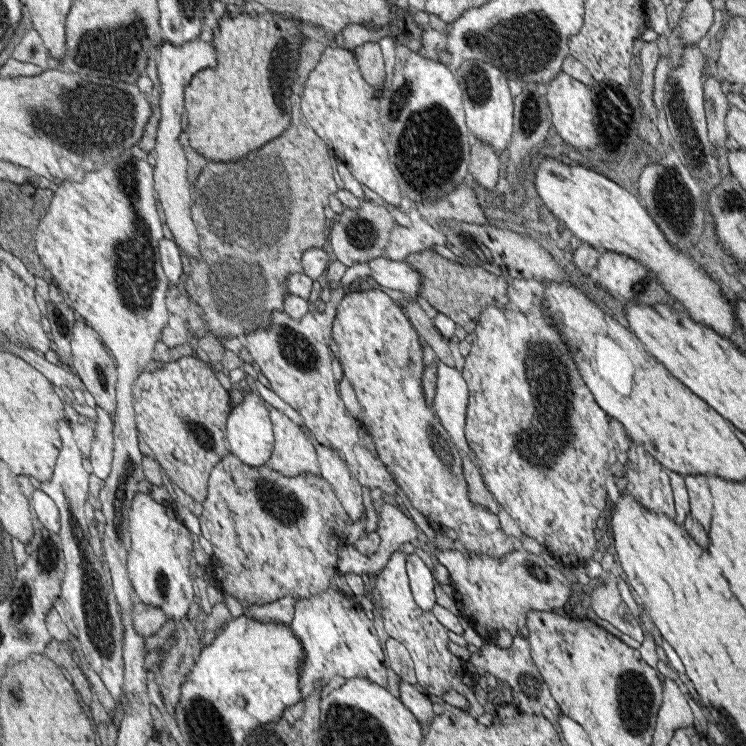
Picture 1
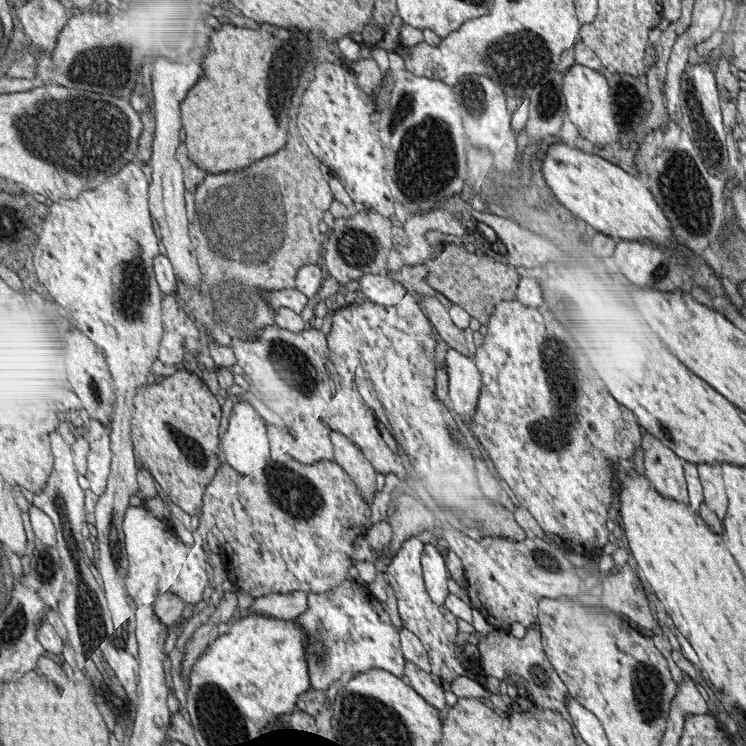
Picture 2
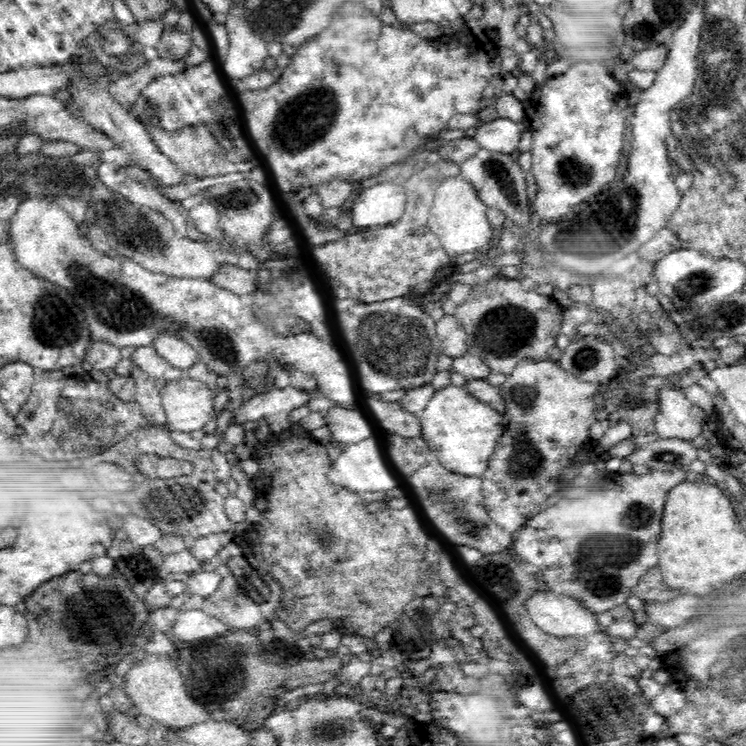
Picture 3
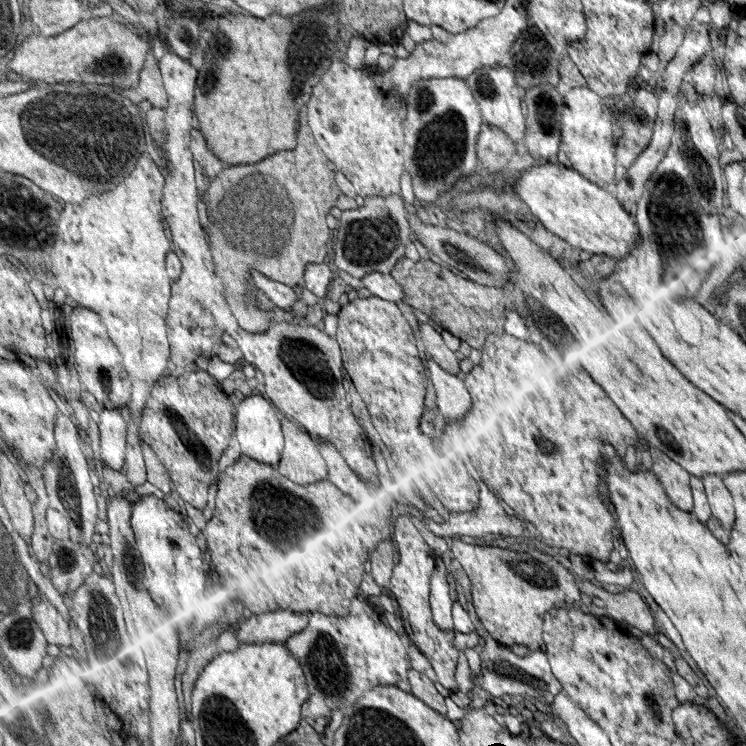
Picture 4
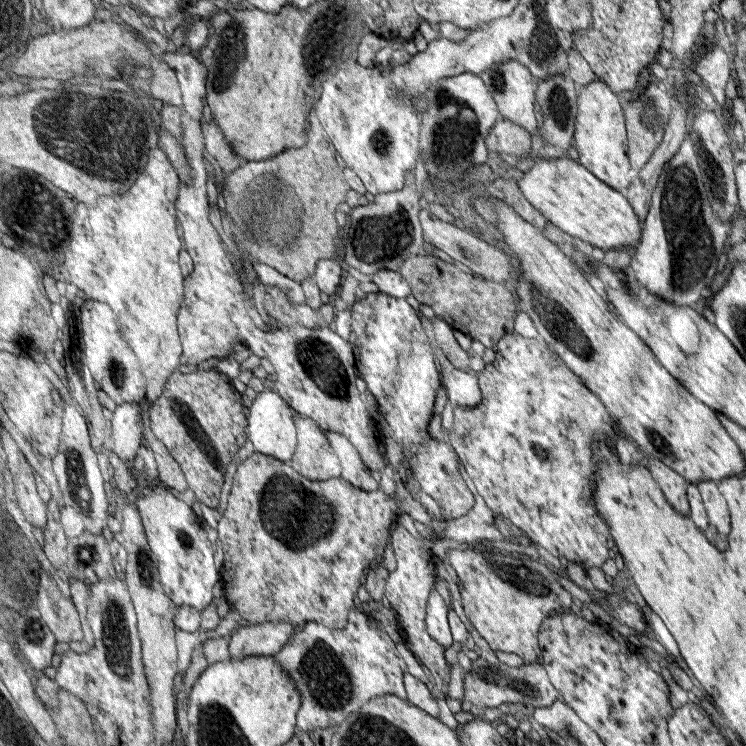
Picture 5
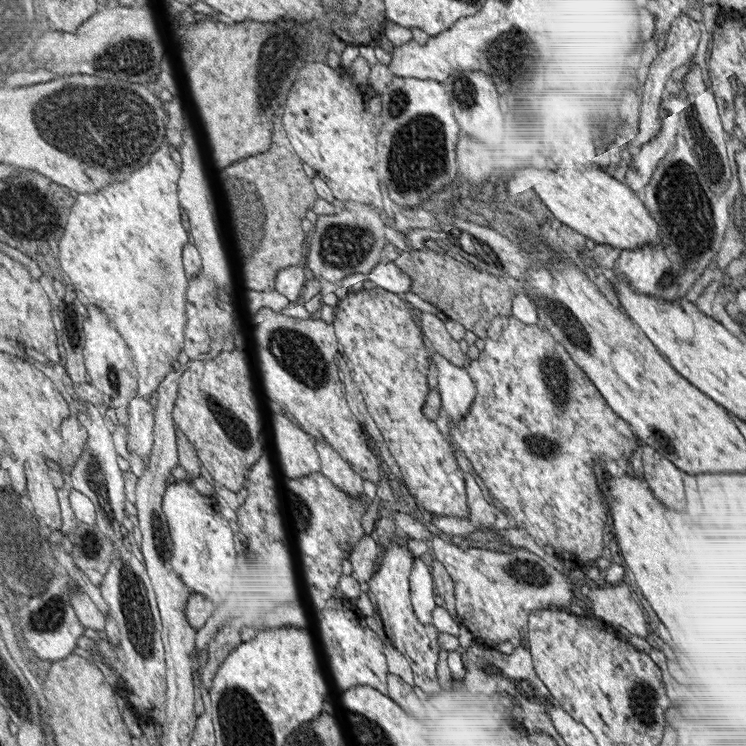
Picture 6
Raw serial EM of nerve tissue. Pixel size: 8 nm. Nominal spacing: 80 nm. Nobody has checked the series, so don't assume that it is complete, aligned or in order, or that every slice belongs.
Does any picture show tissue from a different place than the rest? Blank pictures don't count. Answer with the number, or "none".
3

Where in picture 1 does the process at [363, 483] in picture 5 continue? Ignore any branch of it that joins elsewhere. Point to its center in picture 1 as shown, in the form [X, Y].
[350, 489]

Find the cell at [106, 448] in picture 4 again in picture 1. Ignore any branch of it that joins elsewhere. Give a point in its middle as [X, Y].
[104, 456]

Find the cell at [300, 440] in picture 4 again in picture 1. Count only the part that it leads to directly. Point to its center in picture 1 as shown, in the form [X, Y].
[295, 455]

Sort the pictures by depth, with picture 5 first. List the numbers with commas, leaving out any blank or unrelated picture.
5, 4, 6, 2, 1

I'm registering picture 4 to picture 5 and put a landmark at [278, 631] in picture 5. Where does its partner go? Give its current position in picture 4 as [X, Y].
[286, 626]

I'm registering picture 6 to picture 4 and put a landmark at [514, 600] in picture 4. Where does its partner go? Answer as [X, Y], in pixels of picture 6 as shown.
[502, 603]

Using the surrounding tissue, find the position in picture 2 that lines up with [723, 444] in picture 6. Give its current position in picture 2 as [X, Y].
[726, 436]

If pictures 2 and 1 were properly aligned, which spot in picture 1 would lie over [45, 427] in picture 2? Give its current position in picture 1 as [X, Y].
[54, 414]

